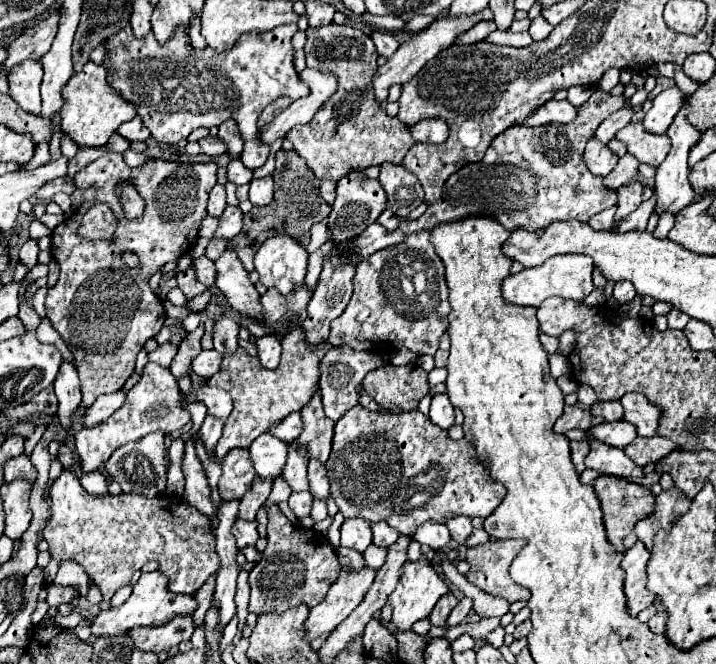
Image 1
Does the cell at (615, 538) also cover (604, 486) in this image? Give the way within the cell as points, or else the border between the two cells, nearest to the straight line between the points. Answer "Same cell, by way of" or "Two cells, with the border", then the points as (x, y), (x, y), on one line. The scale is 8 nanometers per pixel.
Same cell, by way of (608, 512)

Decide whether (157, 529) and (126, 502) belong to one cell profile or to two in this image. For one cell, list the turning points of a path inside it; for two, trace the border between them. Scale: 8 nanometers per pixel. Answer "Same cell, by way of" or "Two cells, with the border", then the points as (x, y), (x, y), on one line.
Same cell, by way of (140, 522)

